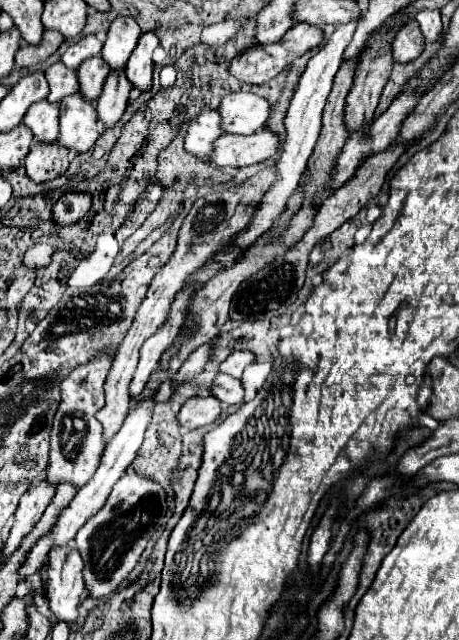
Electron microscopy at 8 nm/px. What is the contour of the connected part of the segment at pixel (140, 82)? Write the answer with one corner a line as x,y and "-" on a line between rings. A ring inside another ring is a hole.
153,31
141,33
139,43
135,47
135,51
131,53
125,73
127,79
133,83
133,87
137,87
139,91
147,91
151,89
151,75
153,75
153,51
159,45
159,39

